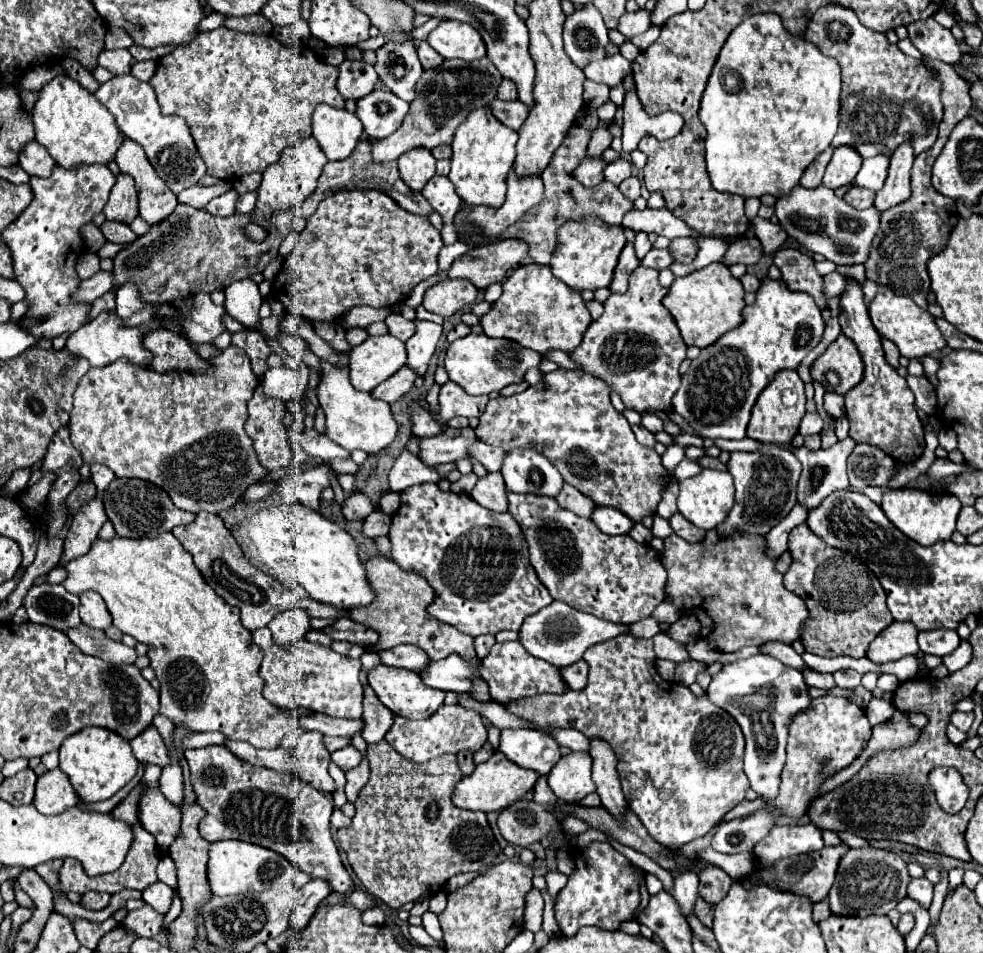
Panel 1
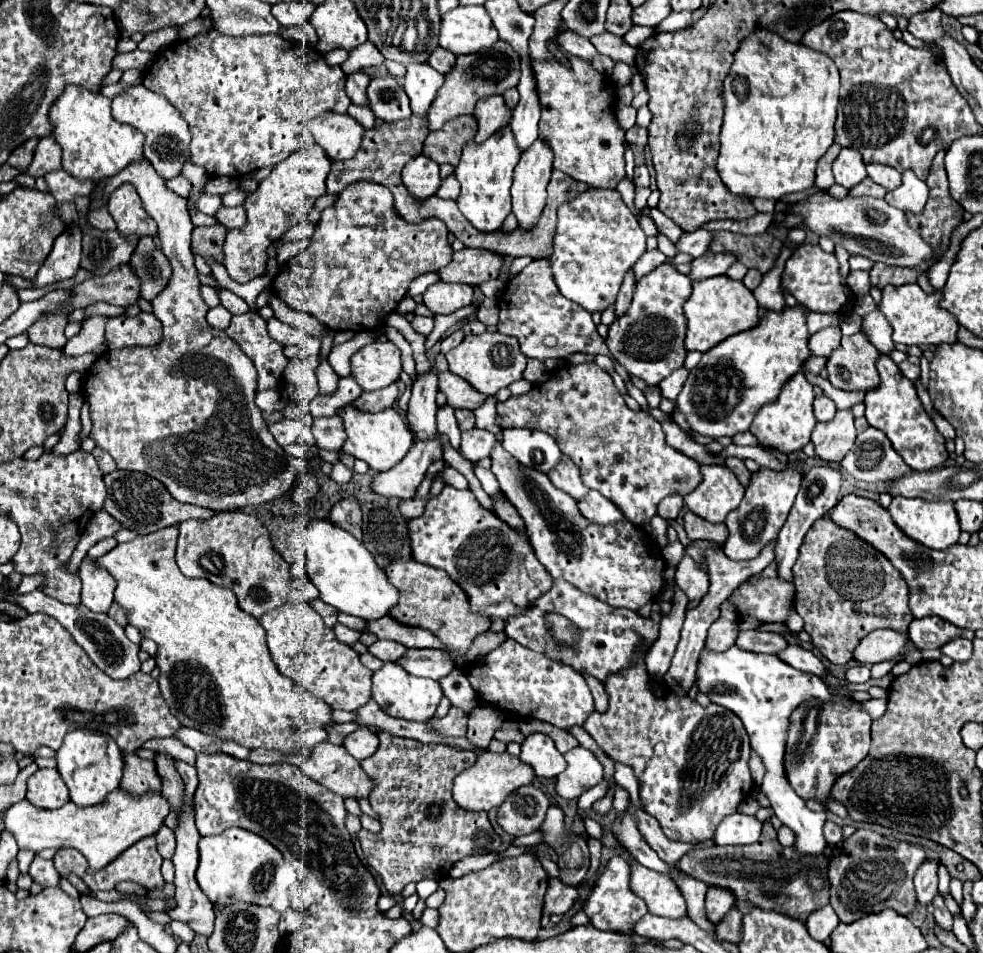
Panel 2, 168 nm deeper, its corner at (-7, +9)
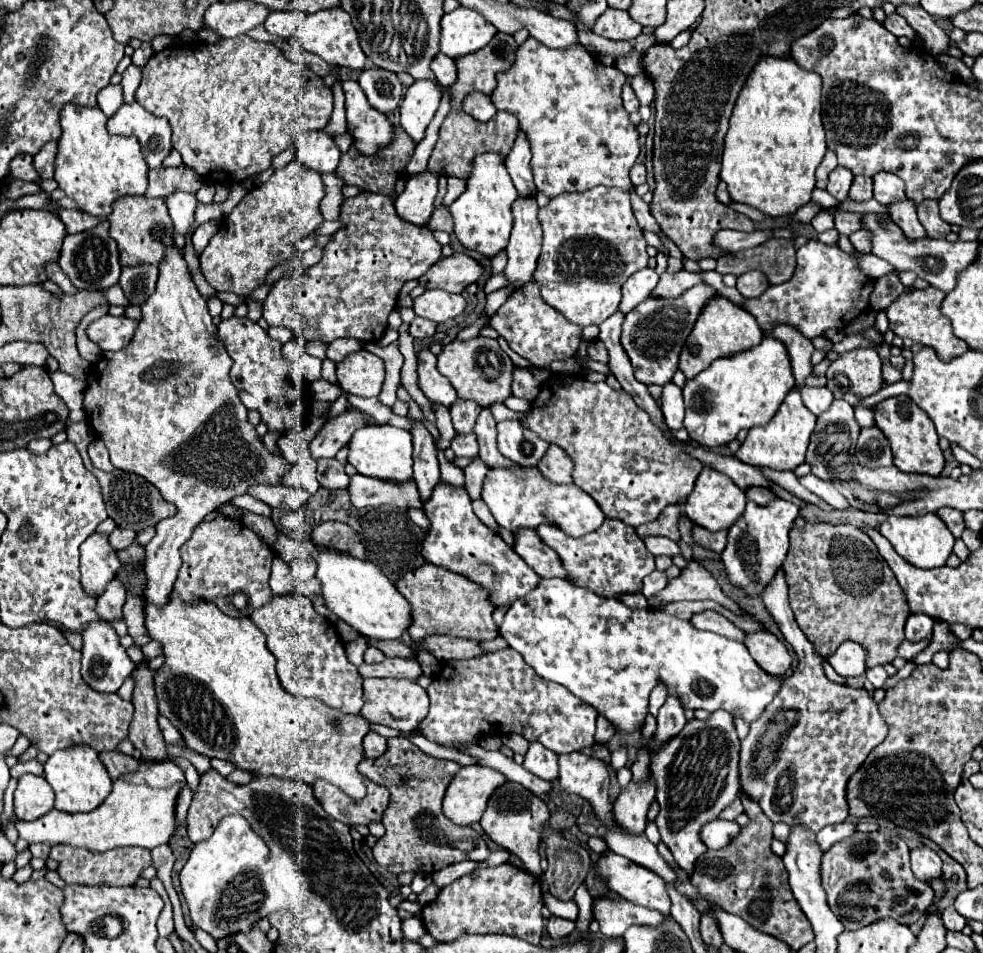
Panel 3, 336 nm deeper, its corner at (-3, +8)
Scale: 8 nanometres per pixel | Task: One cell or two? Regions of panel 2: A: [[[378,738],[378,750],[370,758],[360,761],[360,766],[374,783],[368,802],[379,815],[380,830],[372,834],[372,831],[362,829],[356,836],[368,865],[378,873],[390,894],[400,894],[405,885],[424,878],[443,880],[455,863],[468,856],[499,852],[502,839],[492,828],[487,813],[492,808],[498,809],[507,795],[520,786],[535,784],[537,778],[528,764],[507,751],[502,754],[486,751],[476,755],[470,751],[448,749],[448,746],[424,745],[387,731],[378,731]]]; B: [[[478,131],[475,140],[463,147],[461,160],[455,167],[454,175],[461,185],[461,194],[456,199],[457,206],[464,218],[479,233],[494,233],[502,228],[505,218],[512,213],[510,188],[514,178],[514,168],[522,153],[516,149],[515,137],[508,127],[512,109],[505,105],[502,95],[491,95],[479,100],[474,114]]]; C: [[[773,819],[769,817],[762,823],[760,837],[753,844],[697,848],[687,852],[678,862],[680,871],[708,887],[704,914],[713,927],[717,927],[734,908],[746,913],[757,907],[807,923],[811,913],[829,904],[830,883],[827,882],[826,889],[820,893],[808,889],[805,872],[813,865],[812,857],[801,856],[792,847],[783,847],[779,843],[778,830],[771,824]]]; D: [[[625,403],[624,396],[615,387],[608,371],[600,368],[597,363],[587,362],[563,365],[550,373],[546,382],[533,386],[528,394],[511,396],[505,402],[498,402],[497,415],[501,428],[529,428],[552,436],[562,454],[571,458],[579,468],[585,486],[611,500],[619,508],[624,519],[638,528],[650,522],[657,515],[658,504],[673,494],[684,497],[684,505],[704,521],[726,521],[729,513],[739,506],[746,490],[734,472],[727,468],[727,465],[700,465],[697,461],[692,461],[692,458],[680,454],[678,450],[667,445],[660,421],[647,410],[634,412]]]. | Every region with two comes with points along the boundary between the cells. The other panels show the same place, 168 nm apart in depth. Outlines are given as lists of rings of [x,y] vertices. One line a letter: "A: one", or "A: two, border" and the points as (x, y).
A: two, border (478, 755), (471, 765), (453, 779), (451, 796), (469, 812), (486, 813)
B: two, border (506, 126), (502, 126), (483, 139), (475, 140)
C: two, border (708, 887), (726, 889), (734, 898), (735, 907)
D: two, border (700, 465), (701, 480), (683, 496)

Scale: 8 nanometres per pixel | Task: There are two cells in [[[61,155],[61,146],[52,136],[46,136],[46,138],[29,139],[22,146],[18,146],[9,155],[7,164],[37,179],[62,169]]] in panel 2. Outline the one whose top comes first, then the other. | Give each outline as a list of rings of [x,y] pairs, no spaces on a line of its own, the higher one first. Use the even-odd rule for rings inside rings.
[[[52,136],[38,139],[27,174],[33,178],[45,177],[46,174],[62,169],[61,146]]]
[[[29,139],[22,146],[18,146],[16,150],[9,155],[7,164],[16,168],[21,173],[26,173],[38,144],[38,139]]]

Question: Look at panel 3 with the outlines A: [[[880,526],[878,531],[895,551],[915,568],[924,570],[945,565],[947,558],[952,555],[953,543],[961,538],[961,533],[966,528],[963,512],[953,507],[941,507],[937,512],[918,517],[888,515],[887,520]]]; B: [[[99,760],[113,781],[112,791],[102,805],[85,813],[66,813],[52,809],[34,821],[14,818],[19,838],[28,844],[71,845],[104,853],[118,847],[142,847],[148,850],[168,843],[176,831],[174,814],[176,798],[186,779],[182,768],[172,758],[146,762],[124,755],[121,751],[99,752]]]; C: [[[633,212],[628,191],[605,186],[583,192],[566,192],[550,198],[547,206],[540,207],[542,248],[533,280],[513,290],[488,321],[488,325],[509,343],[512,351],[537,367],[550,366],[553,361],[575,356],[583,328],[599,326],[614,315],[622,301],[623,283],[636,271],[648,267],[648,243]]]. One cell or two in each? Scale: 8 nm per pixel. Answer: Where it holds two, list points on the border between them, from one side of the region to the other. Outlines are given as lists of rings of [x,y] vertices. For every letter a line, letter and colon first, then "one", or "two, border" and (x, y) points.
A: two, border (937, 512), (936, 514), (956, 538)
B: two, border (140, 760), (135, 770), (113, 781)
C: two, border (533, 280), (539, 283), (539, 295), (545, 302), (582, 328)

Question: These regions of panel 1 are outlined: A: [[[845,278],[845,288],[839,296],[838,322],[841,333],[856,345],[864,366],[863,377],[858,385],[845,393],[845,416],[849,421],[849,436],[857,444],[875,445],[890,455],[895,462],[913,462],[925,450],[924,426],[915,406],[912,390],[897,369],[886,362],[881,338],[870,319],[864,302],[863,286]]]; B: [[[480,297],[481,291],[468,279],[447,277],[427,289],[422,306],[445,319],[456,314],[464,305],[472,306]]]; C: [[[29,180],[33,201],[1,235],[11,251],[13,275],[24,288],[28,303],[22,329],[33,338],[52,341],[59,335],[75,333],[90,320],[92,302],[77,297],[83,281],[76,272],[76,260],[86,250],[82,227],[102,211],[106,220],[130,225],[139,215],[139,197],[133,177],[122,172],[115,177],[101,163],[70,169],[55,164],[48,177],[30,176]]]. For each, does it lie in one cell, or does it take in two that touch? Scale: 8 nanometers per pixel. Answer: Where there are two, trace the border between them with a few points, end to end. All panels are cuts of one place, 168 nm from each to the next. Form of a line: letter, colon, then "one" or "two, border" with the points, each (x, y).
A: one
B: one
C: two, border (115, 177), (108, 194), (103, 210)

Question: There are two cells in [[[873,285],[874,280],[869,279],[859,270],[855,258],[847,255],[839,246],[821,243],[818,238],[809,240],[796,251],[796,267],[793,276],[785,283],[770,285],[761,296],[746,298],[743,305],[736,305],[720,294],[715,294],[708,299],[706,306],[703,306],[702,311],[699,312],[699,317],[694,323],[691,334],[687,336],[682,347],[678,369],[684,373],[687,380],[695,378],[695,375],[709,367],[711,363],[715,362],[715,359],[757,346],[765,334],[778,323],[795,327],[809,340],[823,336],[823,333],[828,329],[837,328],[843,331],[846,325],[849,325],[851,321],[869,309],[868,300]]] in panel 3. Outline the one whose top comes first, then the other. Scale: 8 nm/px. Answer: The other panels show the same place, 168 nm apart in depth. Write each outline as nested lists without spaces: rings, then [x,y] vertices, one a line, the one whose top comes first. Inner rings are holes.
[[[818,238],[807,241],[798,251],[796,251],[796,267],[791,279],[778,285],[770,285],[761,296],[746,298],[742,305],[749,314],[757,319],[764,334],[768,333],[772,327],[778,323],[795,327],[804,337],[811,340],[817,336],[823,336],[828,329],[837,328],[844,330],[846,325],[856,319],[869,309],[868,300],[873,289],[874,280],[865,276],[859,270],[855,258],[843,252],[839,246],[821,243]]]
[[[715,294],[708,299],[706,306],[703,306],[702,311],[699,312],[691,334],[685,340],[678,369],[684,373],[687,380],[695,378],[695,375],[715,362],[715,359],[751,349],[757,346],[764,336],[757,319],[749,314],[749,311],[746,311],[742,305],[736,305],[727,297]]]

